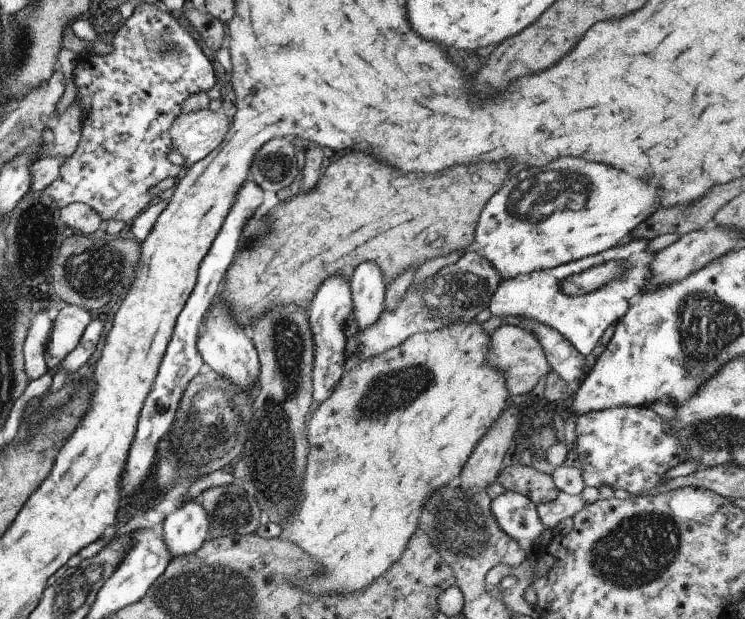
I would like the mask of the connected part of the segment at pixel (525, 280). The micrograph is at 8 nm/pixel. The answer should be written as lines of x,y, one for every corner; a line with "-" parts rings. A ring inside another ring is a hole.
630,238
623,240
619,245
612,246
607,250
598,252
593,256
588,256
579,260
569,261
567,264
556,266
543,271
533,271
527,274
521,274
502,279
491,295
488,309
493,316
522,316
531,321
539,322
543,326
553,328
559,332
562,338
570,342
577,350
578,354
587,356
599,342
601,334
613,322
621,318
627,310
631,300
647,285
649,282
649,262
653,260
655,252
647,249
649,240
647,238
-
611,260
629,260
631,268
623,278
611,280
609,284
601,286
595,292
582,294
581,296
565,296
559,288
563,278
573,274
579,274
581,270
589,270
601,262

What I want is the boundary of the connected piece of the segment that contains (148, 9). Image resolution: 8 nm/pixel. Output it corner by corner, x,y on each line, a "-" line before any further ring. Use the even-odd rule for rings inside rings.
140,3
135,6
132,14
126,18
119,29
115,30
110,45
113,50
106,54
81,54
77,60
77,66
73,68
71,78
73,78
73,86
75,86
75,98
73,98
72,102
79,102
79,104
81,104
81,112
83,112
81,136
79,136
79,142
73,154
61,162
57,176
44,188
43,192
45,192
59,208
65,206
67,203
83,203
97,212
102,221
121,220
121,222
129,224
154,201
149,195
149,189
153,188
155,184
161,182
164,178
175,177
177,172
181,169
180,166
172,164
167,160
167,154
174,150
169,136
169,128
171,128
173,120
177,120
177,116
179,116
180,113
179,110
181,110
181,104
193,93
211,90
211,88
215,86
216,79
213,74
214,69
209,62
210,59
207,58
207,55
201,51
195,40
193,40
184,27
177,21
177,14
167,11
159,3

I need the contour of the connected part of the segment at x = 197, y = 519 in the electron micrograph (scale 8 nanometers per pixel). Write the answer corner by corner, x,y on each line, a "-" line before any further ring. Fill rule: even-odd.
198,498
183,502
165,516
160,528
170,558
193,554
209,538
207,516

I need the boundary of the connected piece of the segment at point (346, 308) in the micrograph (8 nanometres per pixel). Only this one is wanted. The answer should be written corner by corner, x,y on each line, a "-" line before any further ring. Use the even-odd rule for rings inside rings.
333,274
333,276
325,278
319,284
315,296
311,298
307,310
309,312
305,313
311,331
311,340
313,341
312,399
321,404
323,400
327,400
331,396
331,392
339,384
343,374
343,364
345,363
343,329
352,310
349,283
345,282
345,278
339,276
339,274

